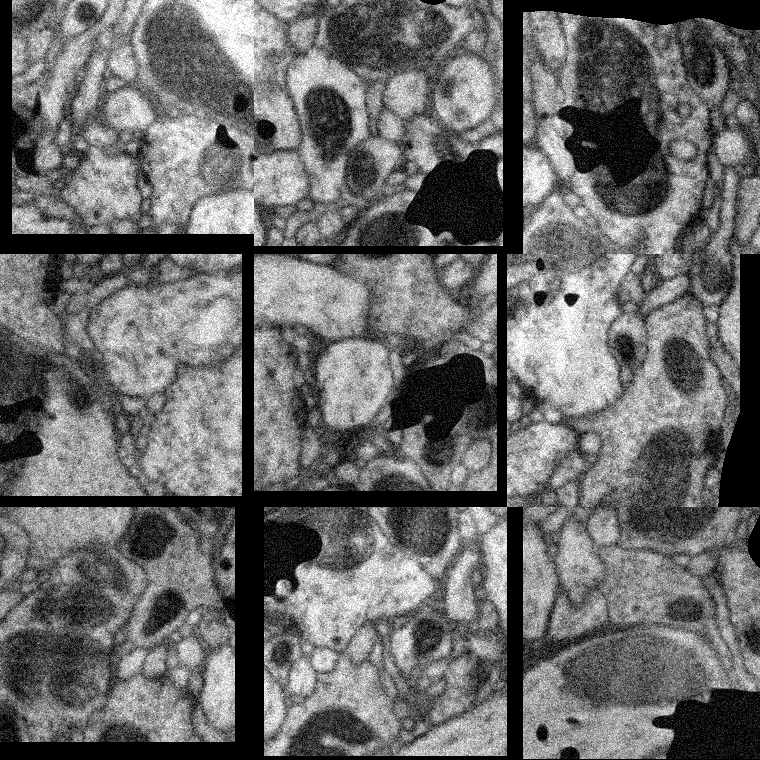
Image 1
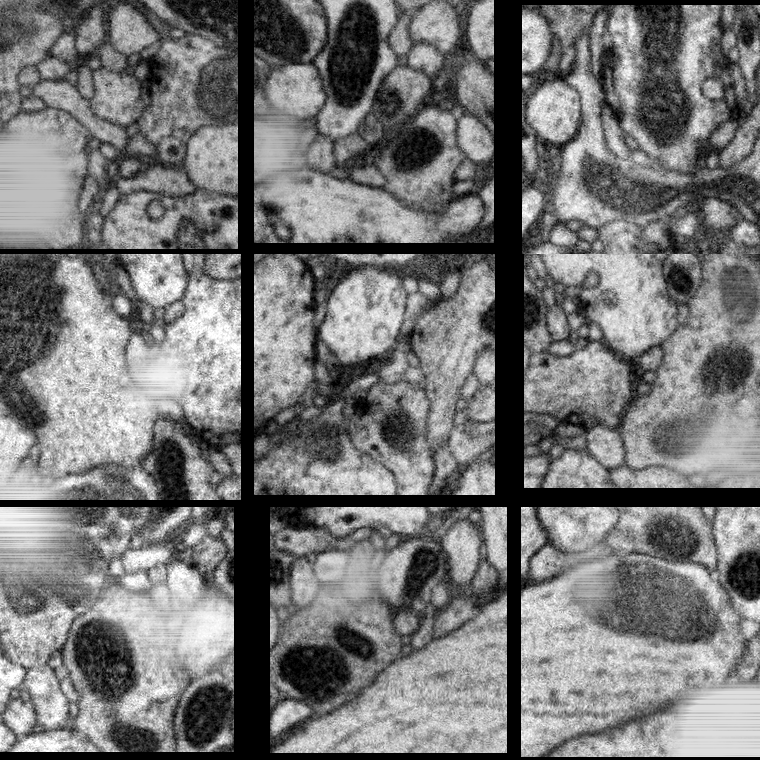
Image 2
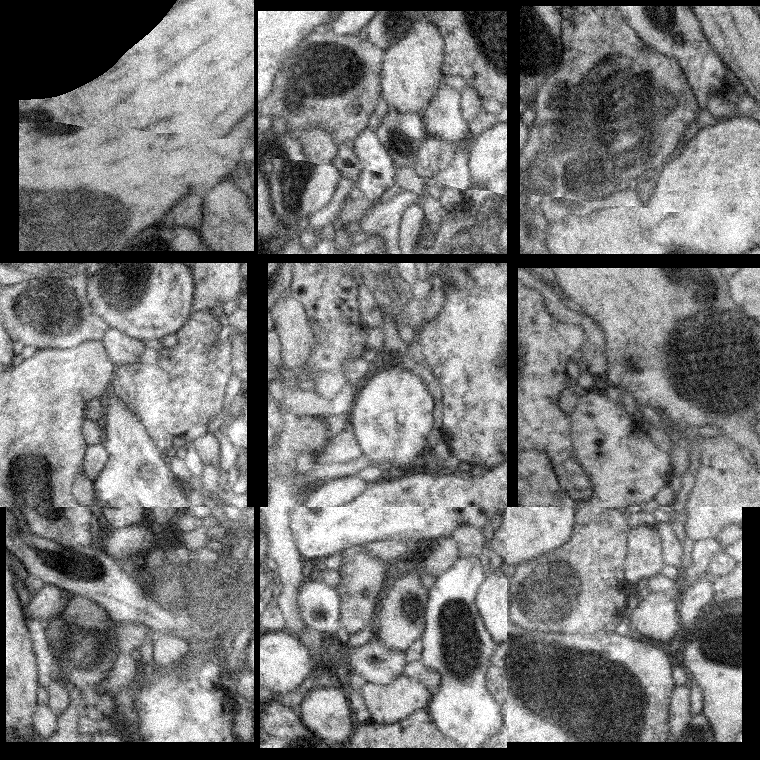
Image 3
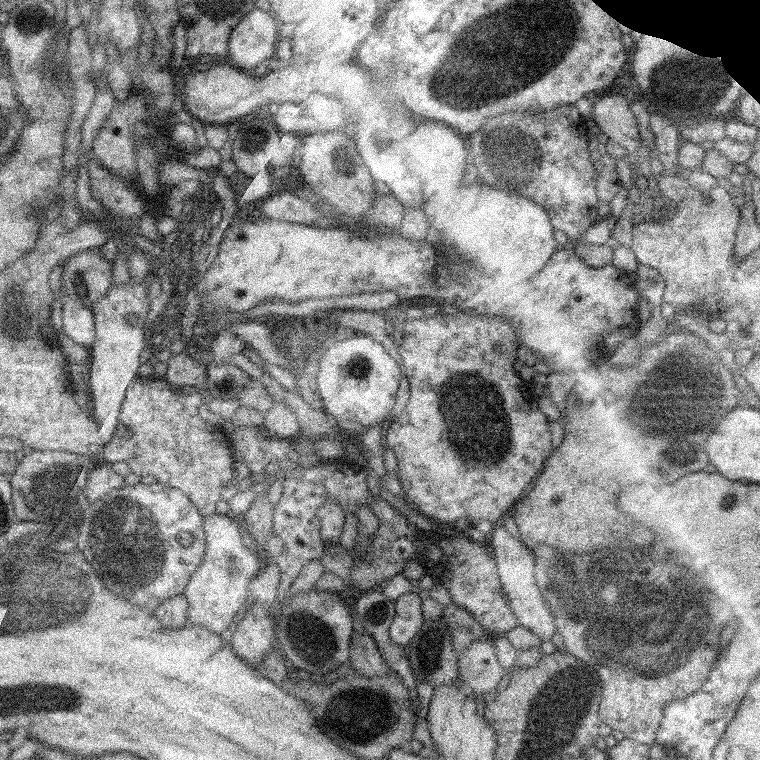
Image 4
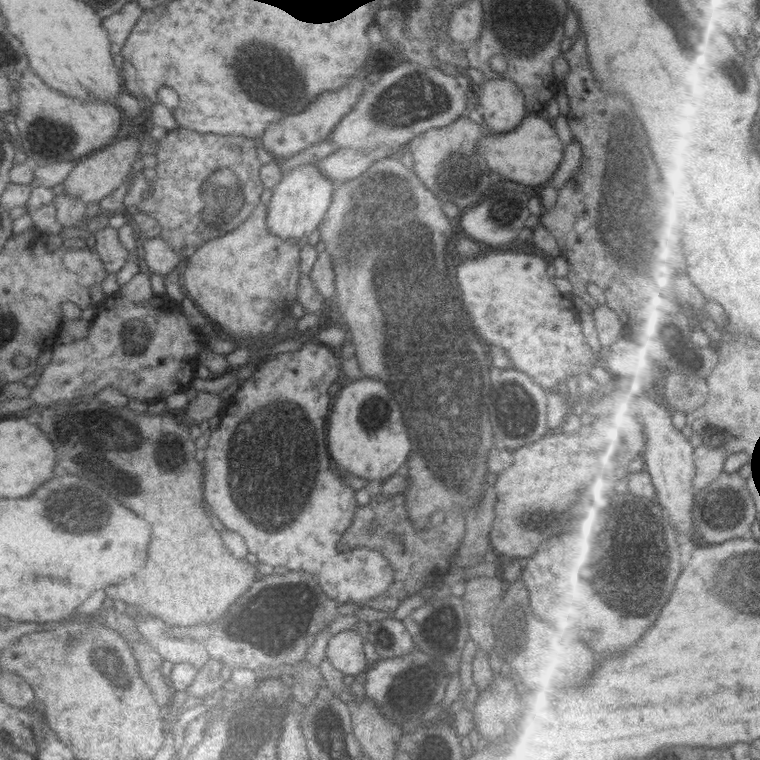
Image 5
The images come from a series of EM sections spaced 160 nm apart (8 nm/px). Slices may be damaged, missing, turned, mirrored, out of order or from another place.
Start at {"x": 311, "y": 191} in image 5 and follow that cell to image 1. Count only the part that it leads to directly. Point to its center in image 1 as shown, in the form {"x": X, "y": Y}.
{"x": 270, "y": 180}

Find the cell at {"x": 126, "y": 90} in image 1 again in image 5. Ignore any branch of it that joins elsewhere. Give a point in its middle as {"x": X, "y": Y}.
{"x": 97, "y": 178}

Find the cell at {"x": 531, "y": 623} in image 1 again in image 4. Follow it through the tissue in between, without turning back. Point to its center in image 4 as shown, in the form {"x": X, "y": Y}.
{"x": 215, "y": 591}

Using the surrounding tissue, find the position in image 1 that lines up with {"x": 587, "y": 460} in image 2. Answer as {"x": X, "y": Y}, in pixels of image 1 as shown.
{"x": 584, "y": 545}

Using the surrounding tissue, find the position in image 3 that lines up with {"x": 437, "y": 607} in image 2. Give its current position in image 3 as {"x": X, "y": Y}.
{"x": 266, "y": 168}

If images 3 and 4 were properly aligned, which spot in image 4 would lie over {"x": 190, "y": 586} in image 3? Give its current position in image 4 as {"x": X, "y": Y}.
{"x": 139, "y": 174}

